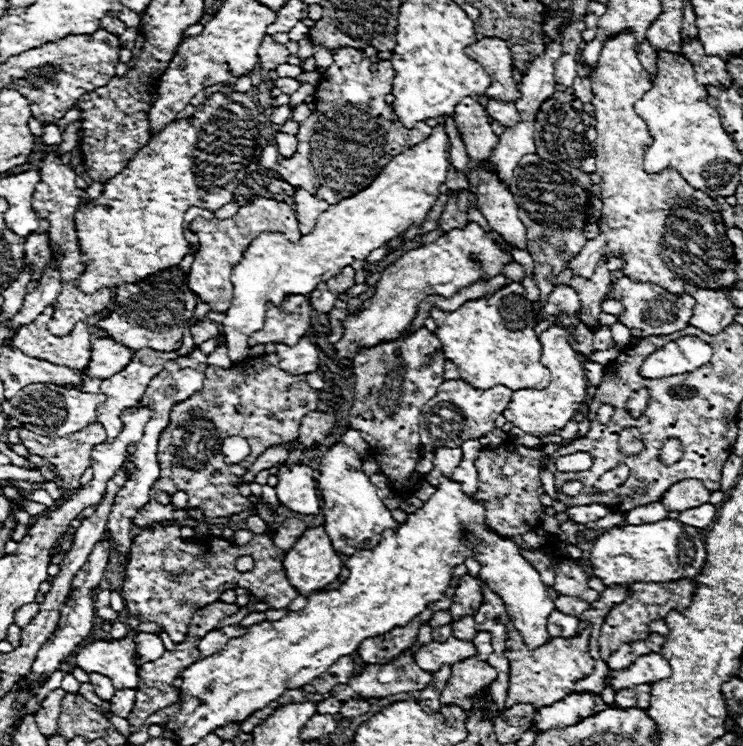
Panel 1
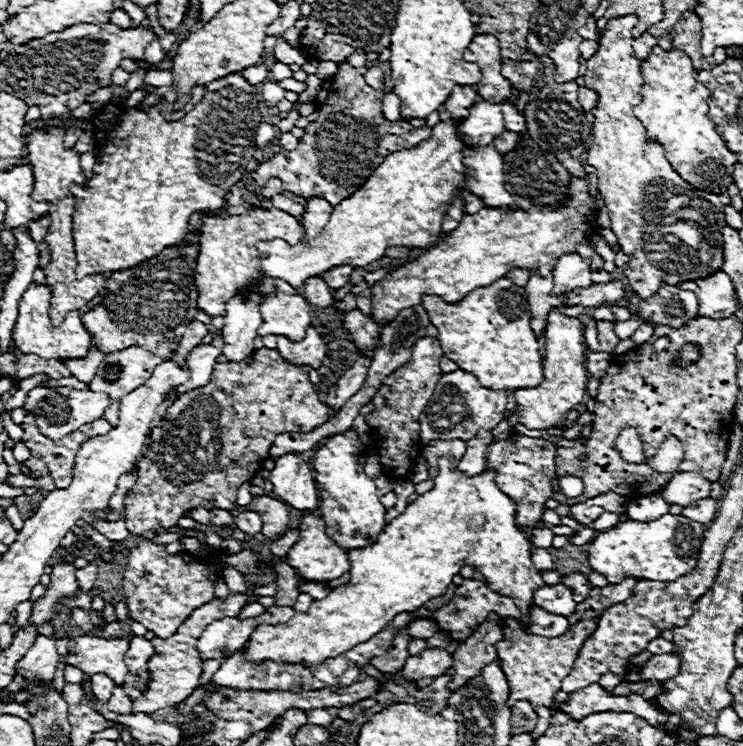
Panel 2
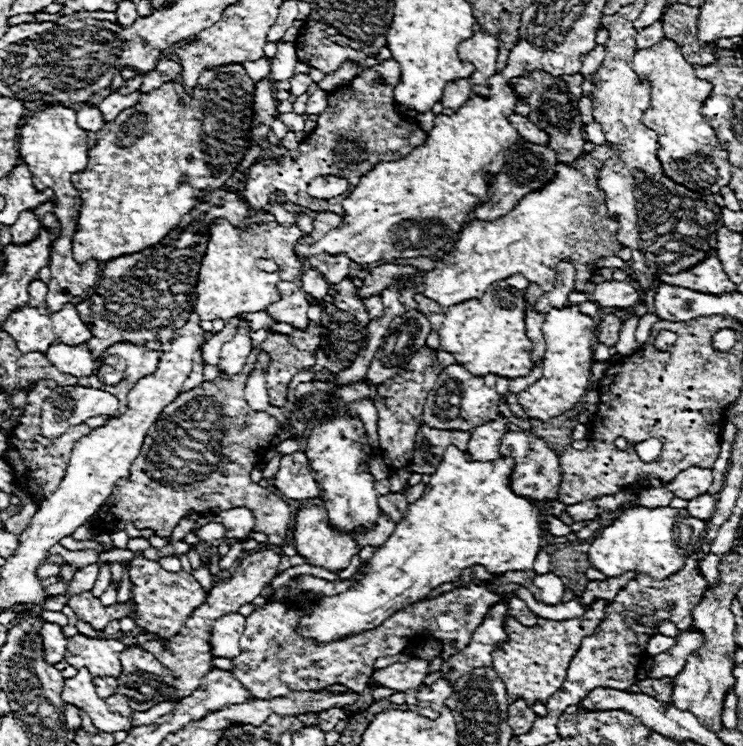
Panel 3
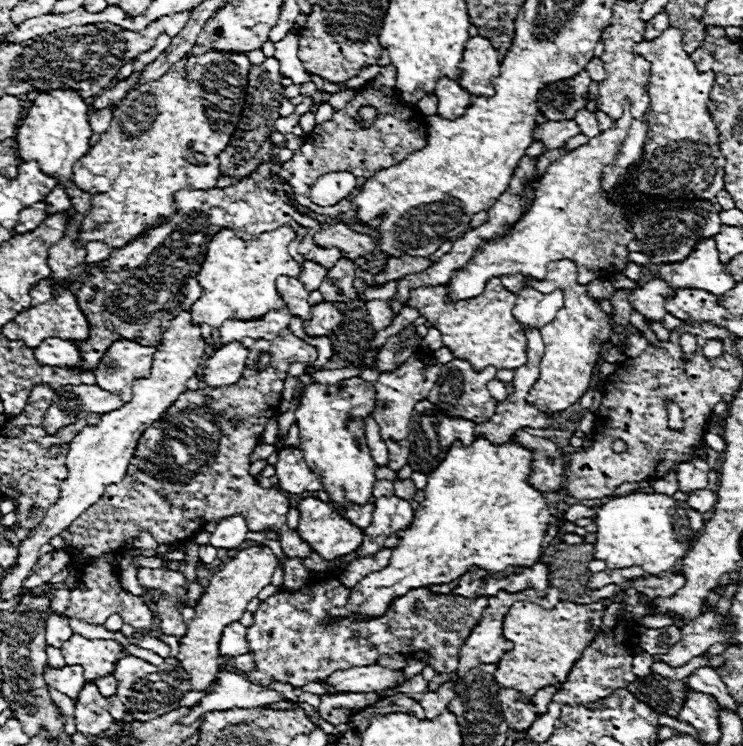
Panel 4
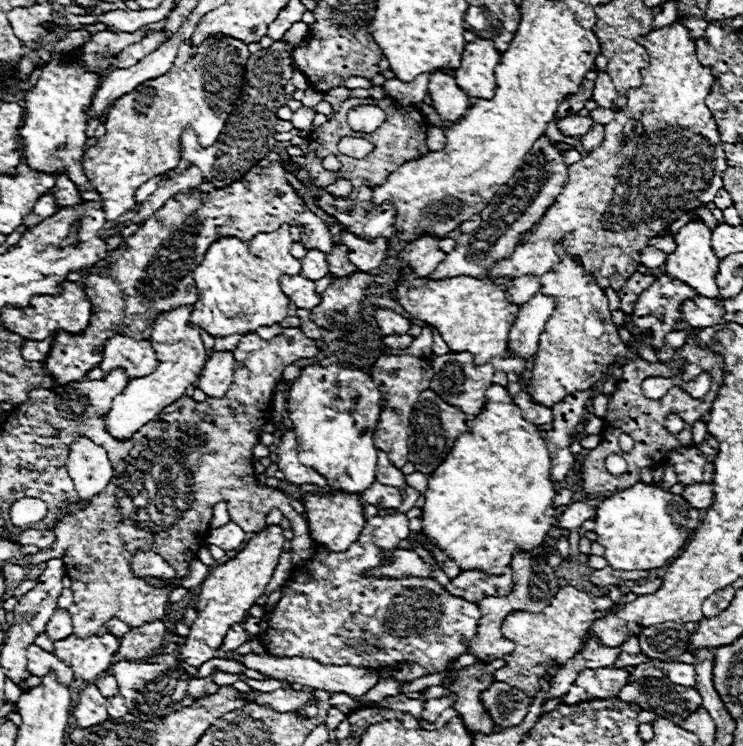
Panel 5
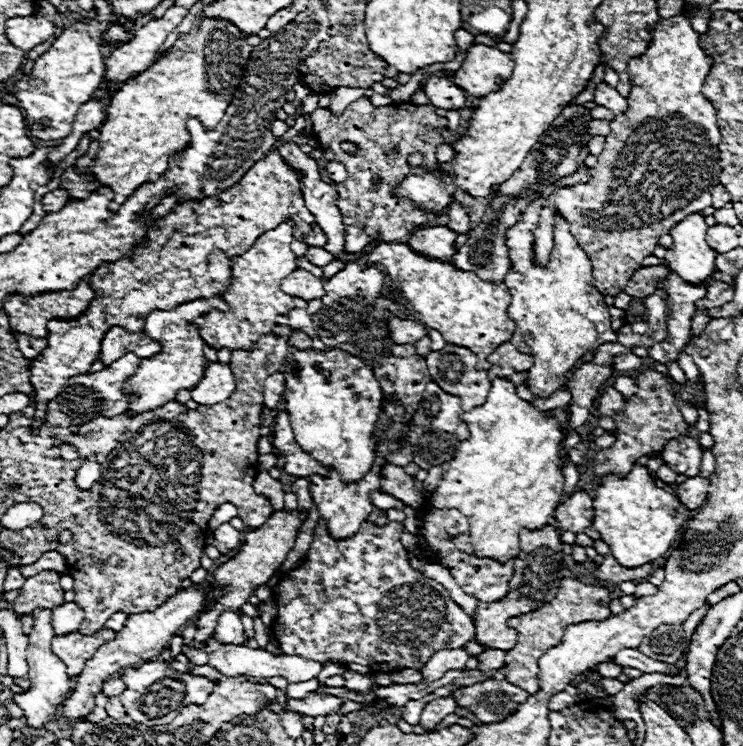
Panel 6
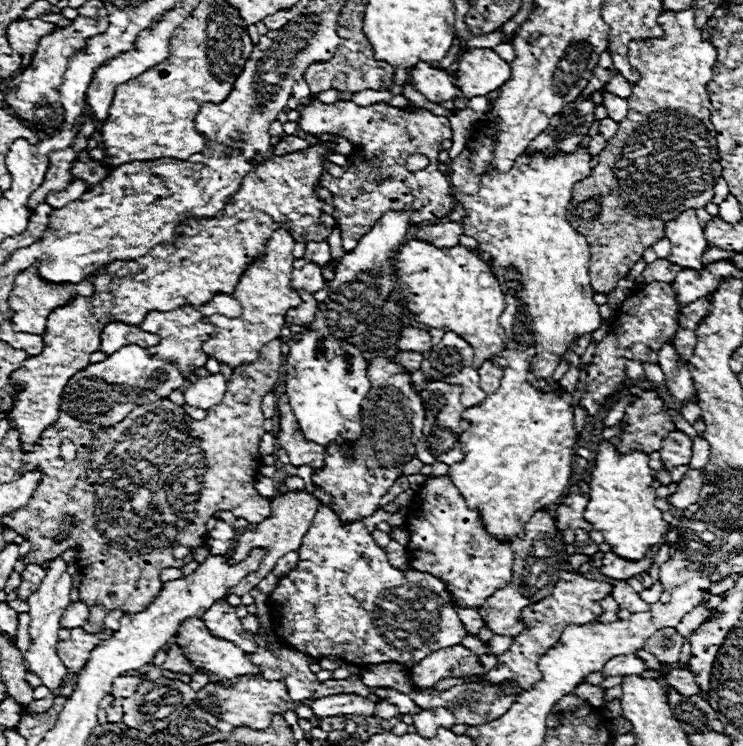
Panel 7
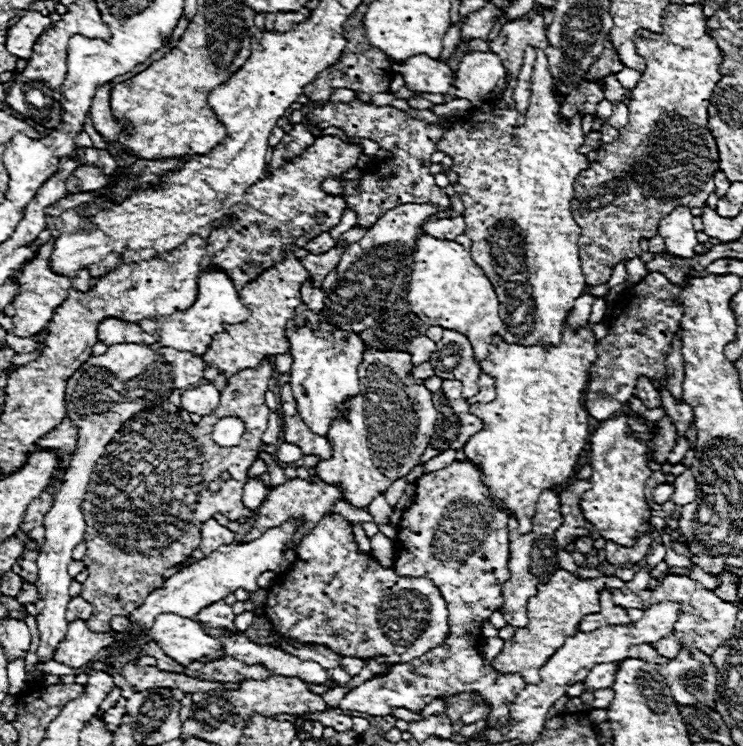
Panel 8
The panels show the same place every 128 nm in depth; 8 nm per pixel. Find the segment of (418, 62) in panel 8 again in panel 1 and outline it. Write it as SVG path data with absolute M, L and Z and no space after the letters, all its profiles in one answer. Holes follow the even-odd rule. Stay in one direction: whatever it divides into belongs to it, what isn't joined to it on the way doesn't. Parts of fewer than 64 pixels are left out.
M464 98L460 106L456 106L456 126L462 134L462 142L470 156L470 162L476 166L492 154L496 148L498 136L490 130L488 114L484 106L474 98ZM480 174L478 204L492 230L496 230L506 242L514 244L516 248L526 250L526 226L518 218L518 206L514 202L514 196L498 182L496 174Z

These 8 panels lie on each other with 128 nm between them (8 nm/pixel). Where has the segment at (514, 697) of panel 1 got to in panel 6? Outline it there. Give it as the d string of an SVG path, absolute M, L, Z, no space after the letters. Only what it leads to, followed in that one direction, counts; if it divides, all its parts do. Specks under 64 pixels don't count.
M564 578L560 592L556 594L556 598L548 604L544 604L540 610L536 612L528 612L528 614L520 614L516 618L508 620L508 626L518 630L518 642L512 650L506 652L506 662L502 668L492 670L490 678L494 680L508 680L514 686L520 686L522 690L526 690L528 694L536 694L538 692L538 658L552 646L558 646L564 638L564 630L570 624L580 624L586 620L606 620L612 616L610 612L610 592L606 588L598 588L598 586L586 586L582 582L578 582L576 578Z

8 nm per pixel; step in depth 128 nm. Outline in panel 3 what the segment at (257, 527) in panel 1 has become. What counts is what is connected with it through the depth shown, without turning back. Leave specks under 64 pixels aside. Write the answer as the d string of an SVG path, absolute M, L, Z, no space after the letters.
M232 508L232 510L224 510L220 514L212 516L214 522L224 524L226 528L226 538L244 538L248 532L254 530L256 518L248 508Z

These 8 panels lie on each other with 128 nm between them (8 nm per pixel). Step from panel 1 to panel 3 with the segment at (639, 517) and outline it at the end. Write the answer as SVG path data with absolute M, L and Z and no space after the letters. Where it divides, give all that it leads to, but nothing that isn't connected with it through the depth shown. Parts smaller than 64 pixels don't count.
M648 488L644 490L644 494L638 494L638 504L648 508L658 508L658 506L668 506L672 498L674 496L668 488Z

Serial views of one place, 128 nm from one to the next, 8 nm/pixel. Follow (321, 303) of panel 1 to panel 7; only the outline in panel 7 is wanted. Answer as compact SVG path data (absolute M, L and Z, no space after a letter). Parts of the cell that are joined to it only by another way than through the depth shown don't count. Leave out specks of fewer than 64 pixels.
M326 240L322 242L308 242L306 244L306 260L324 266L330 262L330 246Z

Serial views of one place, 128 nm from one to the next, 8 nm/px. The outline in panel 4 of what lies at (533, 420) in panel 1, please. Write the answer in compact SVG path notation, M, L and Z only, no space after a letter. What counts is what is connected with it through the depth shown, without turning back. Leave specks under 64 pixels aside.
M570 260L556 261L554 270L548 270L544 280L526 278L526 286L534 286L540 292L552 292L556 288L564 292L564 306L556 312L556 318L548 322L548 326L540 328L546 354L540 362L540 376L528 392L530 404L540 412L564 412L574 402L578 402L590 386L592 368L600 358L602 344L606 344L612 334L610 316L600 310L594 298L588 298L586 286L576 282L576 264Z

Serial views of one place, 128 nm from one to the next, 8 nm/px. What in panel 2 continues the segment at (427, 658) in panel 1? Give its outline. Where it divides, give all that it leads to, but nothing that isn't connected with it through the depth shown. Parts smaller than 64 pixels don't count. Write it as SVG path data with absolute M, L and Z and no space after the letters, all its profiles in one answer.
M426 648L416 656L410 656L406 666L400 670L402 680L420 680L420 678L436 678L442 676L448 666L452 666L454 658L444 648Z

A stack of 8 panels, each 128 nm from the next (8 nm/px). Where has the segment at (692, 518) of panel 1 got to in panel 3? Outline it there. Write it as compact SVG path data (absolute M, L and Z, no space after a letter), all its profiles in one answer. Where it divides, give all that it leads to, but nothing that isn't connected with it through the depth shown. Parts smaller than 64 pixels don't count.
M702 494L700 498L690 500L686 510L688 510L694 518L710 520L710 518L712 518L712 514L714 514L714 506L716 506L716 500L714 500L710 494Z

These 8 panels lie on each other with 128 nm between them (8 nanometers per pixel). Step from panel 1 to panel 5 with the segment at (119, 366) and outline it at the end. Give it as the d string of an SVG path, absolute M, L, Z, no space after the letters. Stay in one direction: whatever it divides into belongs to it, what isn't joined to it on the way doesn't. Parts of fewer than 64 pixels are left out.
M52 336L46 338L46 340L40 340L40 342L24 340L24 344L22 344L22 356L28 362L44 362L48 358L48 352L52 350L52 344L54 344Z

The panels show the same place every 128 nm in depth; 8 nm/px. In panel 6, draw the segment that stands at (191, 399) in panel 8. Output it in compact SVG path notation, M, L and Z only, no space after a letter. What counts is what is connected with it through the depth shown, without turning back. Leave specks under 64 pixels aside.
M208 362L204 378L198 382L196 388L192 388L192 400L198 404L212 406L230 398L234 388L236 388L236 378L228 364Z

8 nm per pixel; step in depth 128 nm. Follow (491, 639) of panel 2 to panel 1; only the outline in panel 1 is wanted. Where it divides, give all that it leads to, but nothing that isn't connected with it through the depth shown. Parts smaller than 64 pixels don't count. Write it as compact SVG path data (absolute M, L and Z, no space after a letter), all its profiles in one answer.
M478 632L474 638L478 654L452 666L452 676L442 690L442 704L456 704L472 710L474 698L480 696L496 680L496 670L488 664L488 656L494 652L490 638L492 636L488 632Z

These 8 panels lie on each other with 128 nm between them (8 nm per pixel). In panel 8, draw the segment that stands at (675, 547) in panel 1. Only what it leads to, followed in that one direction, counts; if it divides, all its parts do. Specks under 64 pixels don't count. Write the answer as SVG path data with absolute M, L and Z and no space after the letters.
M618 416L618 418L608 418L604 422L600 422L600 426L596 428L596 432L592 434L590 438L590 466L592 466L592 476L590 476L590 482L592 482L592 488L588 492L582 494L580 498L580 508L582 508L582 514L584 518L588 518L588 522L592 522L598 530L600 530L600 536L606 538L606 540L612 540L620 546L626 546L626 548L632 548L636 544L636 538L638 534L644 534L644 530L652 530L652 538L660 538L660 532L650 524L650 528L644 526L644 520L650 518L650 508L648 508L648 502L646 502L646 480L650 478L652 470L648 468L648 446L638 440L638 438L628 438L626 436L626 430L628 430L628 424L626 424L626 418L628 416Z

